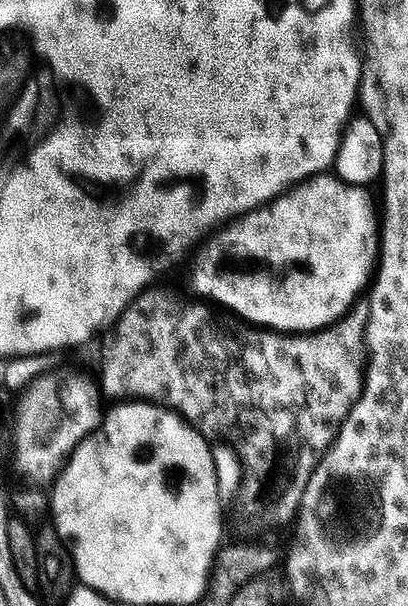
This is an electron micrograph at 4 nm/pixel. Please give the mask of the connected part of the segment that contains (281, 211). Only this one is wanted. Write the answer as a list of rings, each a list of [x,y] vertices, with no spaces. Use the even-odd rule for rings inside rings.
[[[324,172],[315,174],[311,178],[306,178],[303,182],[297,182],[291,189],[283,194],[277,195],[271,202],[266,202],[264,206],[259,206],[256,210],[250,210],[248,214],[242,214],[239,218],[232,218],[226,226],[214,231],[194,251],[191,262],[191,286],[196,290],[200,299],[230,312],[234,317],[250,322],[252,326],[262,326],[268,330],[280,332],[290,332],[293,334],[310,334],[312,330],[323,330],[326,326],[331,326],[339,318],[342,318],[352,306],[355,305],[359,294],[368,289],[373,275],[377,270],[379,261],[379,234],[381,222],[377,217],[377,206],[371,203],[371,198],[366,189],[361,186],[354,186],[345,180],[336,178],[334,173]]]

